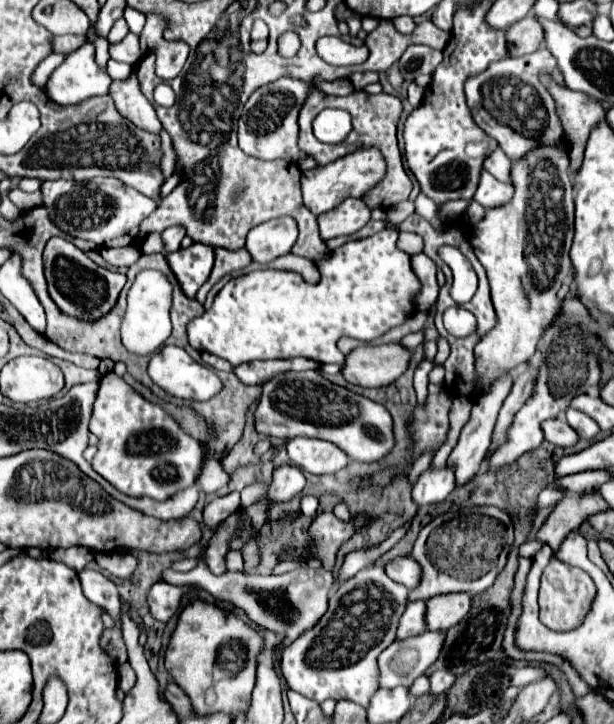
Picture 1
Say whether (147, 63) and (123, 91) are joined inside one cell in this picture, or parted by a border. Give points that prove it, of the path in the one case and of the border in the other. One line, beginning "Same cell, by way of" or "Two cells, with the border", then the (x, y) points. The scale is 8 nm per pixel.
Two cells, with the border (134, 72), (137, 75), (137, 81), (139, 82), (142, 94), (154, 105)

